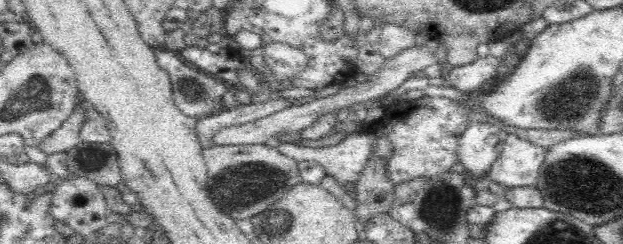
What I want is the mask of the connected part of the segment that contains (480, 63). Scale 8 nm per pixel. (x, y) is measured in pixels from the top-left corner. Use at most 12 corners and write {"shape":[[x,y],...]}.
{"shape":[[477,57],[454,67],[446,84],[475,94],[496,74],[499,60]]}

